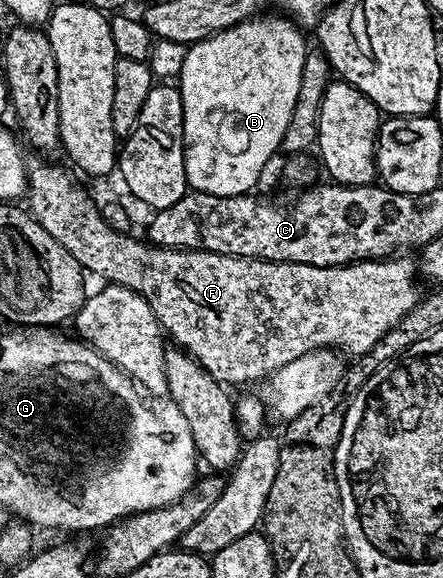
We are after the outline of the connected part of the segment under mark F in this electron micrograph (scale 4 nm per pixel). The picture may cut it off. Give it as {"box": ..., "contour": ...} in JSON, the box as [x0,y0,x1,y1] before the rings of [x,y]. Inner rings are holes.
{"box":[26,157,418,387],"contour":[[[29,157],[26,162],[28,172],[26,209],[28,213],[36,219],[38,224],[42,224],[42,228],[46,228],[46,232],[50,232],[50,236],[54,236],[54,240],[58,240],[58,244],[62,244],[62,248],[66,248],[66,252],[70,252],[70,256],[74,256],[74,260],[80,262],[81,267],[89,275],[97,274],[98,277],[105,278],[103,280],[105,283],[124,286],[128,290],[141,294],[148,301],[154,316],[160,322],[161,331],[169,339],[172,337],[176,341],[173,343],[179,349],[187,350],[203,370],[210,372],[210,376],[214,376],[214,380],[223,382],[229,387],[240,386],[243,382],[256,382],[259,378],[265,377],[264,379],[267,379],[277,370],[288,366],[294,360],[298,360],[298,356],[309,354],[312,350],[335,348],[345,355],[347,355],[346,353],[352,354],[351,356],[365,354],[367,350],[378,344],[378,340],[382,340],[382,336],[386,336],[386,332],[390,332],[390,328],[397,326],[403,320],[405,314],[409,314],[416,307],[418,301],[418,293],[416,294],[418,266],[413,259],[411,262],[408,256],[389,256],[383,260],[350,262],[347,266],[311,266],[297,262],[266,262],[262,258],[235,258],[229,254],[215,254],[209,250],[173,250],[171,246],[154,246],[144,240],[139,242],[138,239],[132,238],[131,233],[112,229],[111,225],[103,219],[101,207],[88,199],[86,191],[72,186],[71,176],[62,167],[51,166],[48,160],[36,158]]]}

